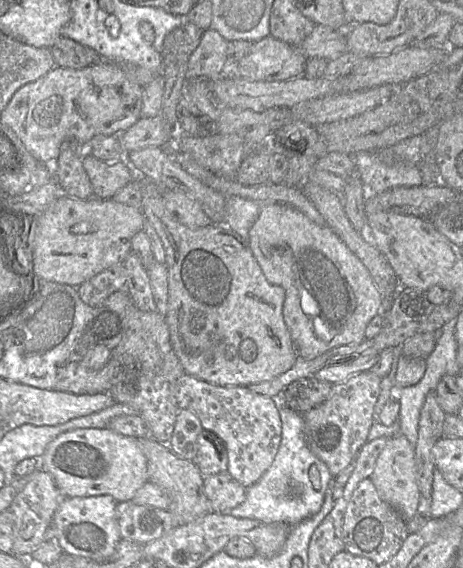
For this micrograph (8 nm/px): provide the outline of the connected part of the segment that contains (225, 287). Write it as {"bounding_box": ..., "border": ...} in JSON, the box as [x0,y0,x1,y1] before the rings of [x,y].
{"bounding_box":[140,176,298,386],"border":[[[140,176],[140,186],[142,192],[142,211],[148,223],[152,225],[159,235],[166,256],[166,266],[168,268],[168,310],[165,317],[170,332],[170,340],[173,350],[178,357],[185,373],[207,381],[218,386],[249,386],[252,384],[269,381],[288,371],[295,363],[298,355],[291,338],[290,332],[283,318],[283,303],[285,300],[285,290],[279,285],[271,284],[261,270],[255,259],[248,242],[238,233],[225,224],[209,224],[207,226],[192,229],[174,220],[167,211],[163,192],[155,182],[146,176]]]}

